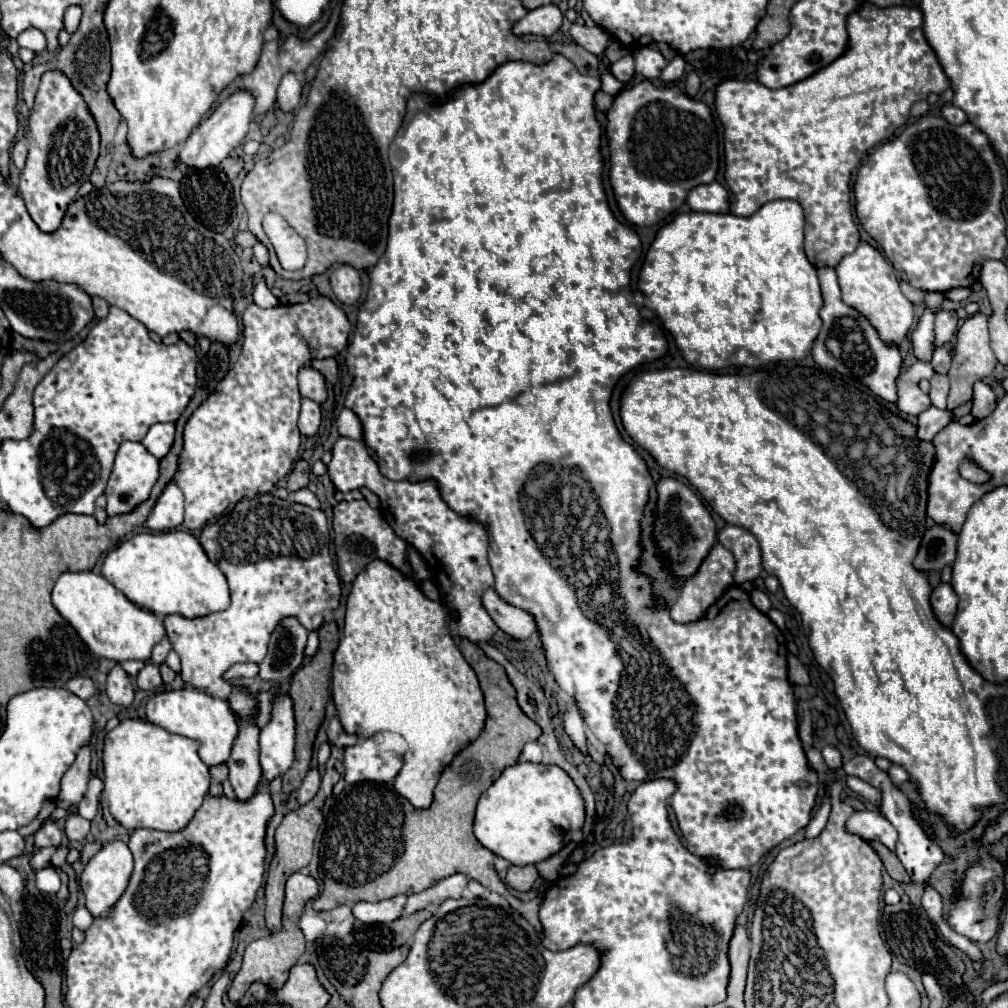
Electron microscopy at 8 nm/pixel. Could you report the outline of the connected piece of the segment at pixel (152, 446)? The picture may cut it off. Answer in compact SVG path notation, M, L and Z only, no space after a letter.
M153 424L145 434L145 438L141 440L141 444L145 444L149 454L161 460L173 444L173 436L175 436L175 424Z

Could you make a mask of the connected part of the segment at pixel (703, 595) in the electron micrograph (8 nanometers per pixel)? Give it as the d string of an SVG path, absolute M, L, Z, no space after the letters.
M715 544L713 550L709 552L709 556L705 558L705 562L701 564L699 572L685 582L685 586L683 586L683 590L681 590L681 594L679 594L679 598L677 598L677 602L673 604L673 608L671 608L671 612L669 612L671 618L673 618L677 624L691 624L691 622L701 620L701 616L705 616L707 608L709 608L727 588L733 586L733 572L735 572L735 558L733 558L733 554L731 554L727 548L723 548L721 544Z

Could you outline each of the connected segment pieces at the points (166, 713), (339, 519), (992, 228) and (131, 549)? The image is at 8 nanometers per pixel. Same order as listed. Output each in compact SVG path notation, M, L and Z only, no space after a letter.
M181 688L181 690L167 690L151 696L145 706L145 716L149 722L159 724L161 728L181 734L201 742L199 758L207 766L225 764L229 760L229 752L233 748L233 740L237 738L237 712L229 708L227 698L209 696L197 688Z
M351 500L351 502L339 502L333 510L333 532L335 532L335 554L337 554L337 566L339 574L345 584L351 584L355 576L375 558L385 560L393 568L397 568L401 574L411 576L411 564L407 560L407 542L397 538L393 528L383 520L379 510L371 508L367 500Z
M923 116L917 122L913 122L911 126L907 126L895 140L883 142L881 146L877 146L867 162L861 164L857 178L855 178L855 214L863 226L863 230L885 250L885 258L895 266L895 270L903 270L907 274L907 280L911 286L925 290L925 292L947 292L951 288L961 288L961 286L973 286L979 280L979 272L981 272L981 264L989 258L1001 260L1005 254L1005 246L1007 246L1007 236L1005 236L1005 218L1001 212L1001 198L1003 198L1003 174L1001 174L1001 166L995 158L995 152L987 140L987 136L975 128L971 122L965 122L961 126L949 124L945 118L939 116Z
M183 530L147 532L125 540L107 554L101 574L131 602L159 616L181 614L187 618L197 618L221 612L229 606L225 574L215 562L209 560L201 542Z

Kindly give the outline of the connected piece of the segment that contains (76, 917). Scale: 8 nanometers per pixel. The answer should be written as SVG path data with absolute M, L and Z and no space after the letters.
M81 906L81 908L77 908L77 910L73 912L73 924L75 924L79 930L87 930L87 928L91 926L91 922L93 922L93 916L91 916L91 912L89 912L85 906Z

